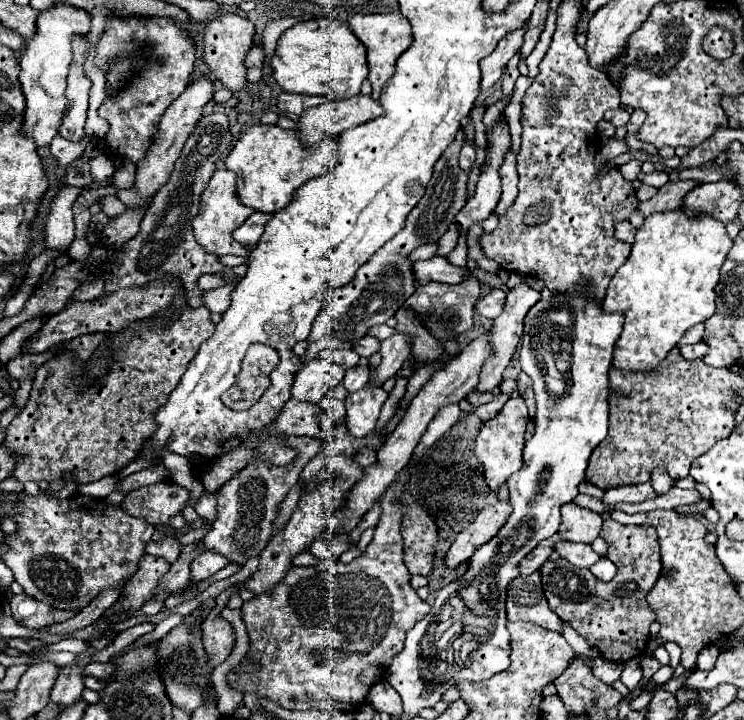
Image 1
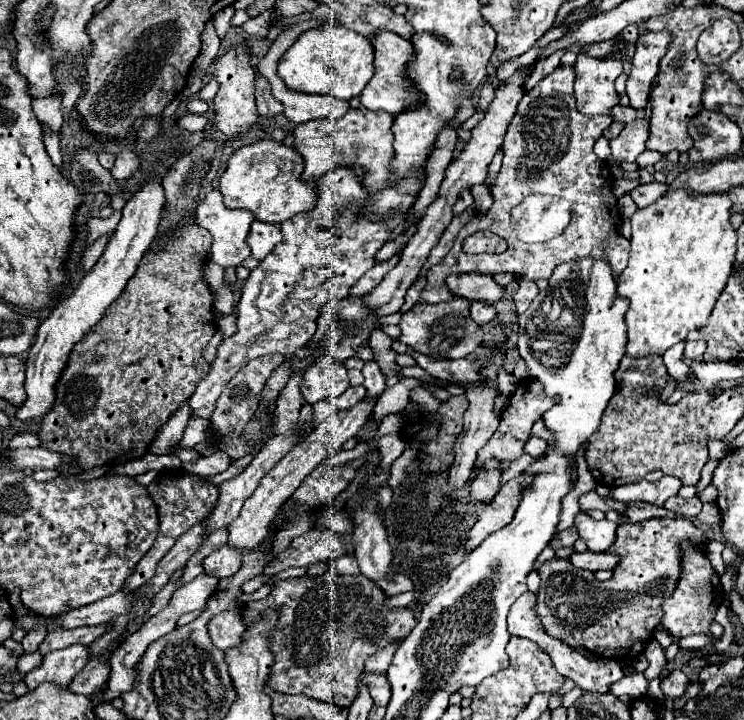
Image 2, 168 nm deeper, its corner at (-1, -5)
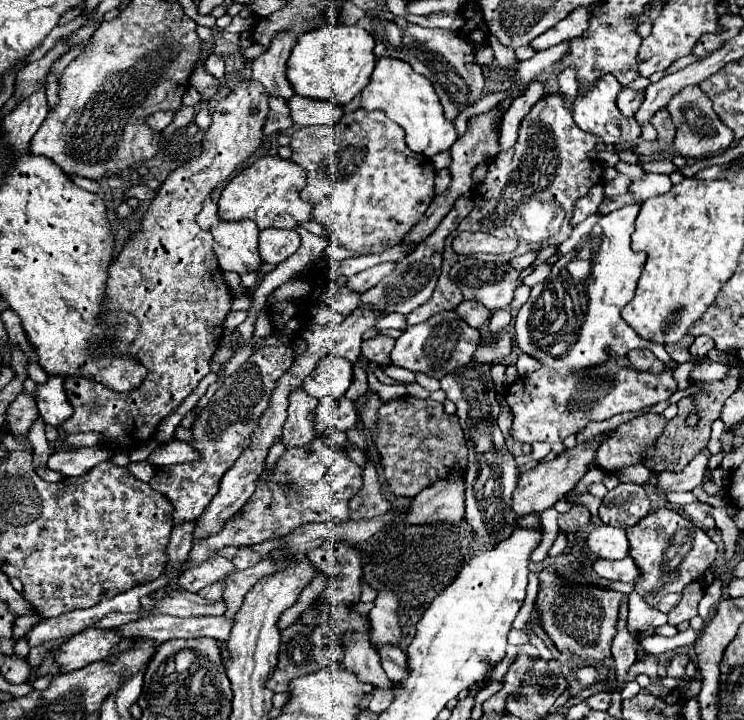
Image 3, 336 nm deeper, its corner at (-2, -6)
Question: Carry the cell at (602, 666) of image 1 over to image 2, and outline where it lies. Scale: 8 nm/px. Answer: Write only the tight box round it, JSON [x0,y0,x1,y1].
[610,673,648,699]

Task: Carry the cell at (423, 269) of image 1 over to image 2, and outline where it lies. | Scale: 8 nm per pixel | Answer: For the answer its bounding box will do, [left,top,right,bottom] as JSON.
[446,275,502,301]

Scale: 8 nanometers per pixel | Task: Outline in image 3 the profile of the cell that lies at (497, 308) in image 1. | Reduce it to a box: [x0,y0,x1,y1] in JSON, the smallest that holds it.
[455,300,491,330]

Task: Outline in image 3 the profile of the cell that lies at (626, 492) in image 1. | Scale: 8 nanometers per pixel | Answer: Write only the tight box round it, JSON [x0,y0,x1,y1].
[657,452,709,494]

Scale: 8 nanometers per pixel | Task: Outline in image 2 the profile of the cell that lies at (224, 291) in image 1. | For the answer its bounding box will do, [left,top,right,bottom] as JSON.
[220,313,236,337]

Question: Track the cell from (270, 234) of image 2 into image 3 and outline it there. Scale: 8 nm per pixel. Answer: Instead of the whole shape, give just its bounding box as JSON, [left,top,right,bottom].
[259,230,301,264]

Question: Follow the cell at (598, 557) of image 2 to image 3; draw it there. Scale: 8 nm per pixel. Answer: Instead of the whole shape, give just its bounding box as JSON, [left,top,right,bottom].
[593,558,641,584]

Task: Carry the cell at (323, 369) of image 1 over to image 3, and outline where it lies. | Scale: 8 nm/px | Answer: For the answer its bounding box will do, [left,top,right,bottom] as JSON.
[303,354,353,398]

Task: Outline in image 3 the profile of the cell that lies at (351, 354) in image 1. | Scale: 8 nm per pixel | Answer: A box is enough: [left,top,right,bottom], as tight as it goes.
[343,366,369,402]

